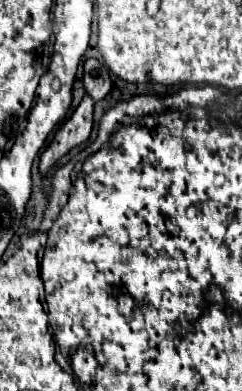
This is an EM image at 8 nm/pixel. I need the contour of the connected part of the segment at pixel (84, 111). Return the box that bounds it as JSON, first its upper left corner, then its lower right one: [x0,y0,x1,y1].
[40,96,94,174]

